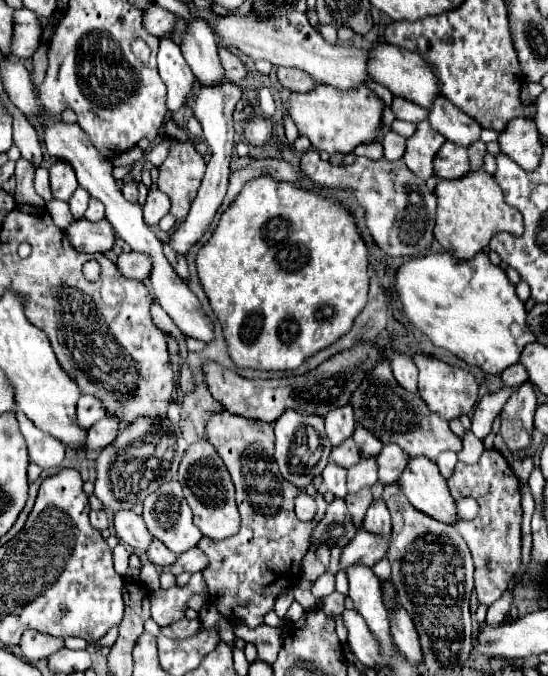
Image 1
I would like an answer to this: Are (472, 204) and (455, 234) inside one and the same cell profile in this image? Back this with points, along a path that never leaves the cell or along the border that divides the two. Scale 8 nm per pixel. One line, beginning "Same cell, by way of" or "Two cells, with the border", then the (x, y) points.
Same cell, by way of (462, 213)

